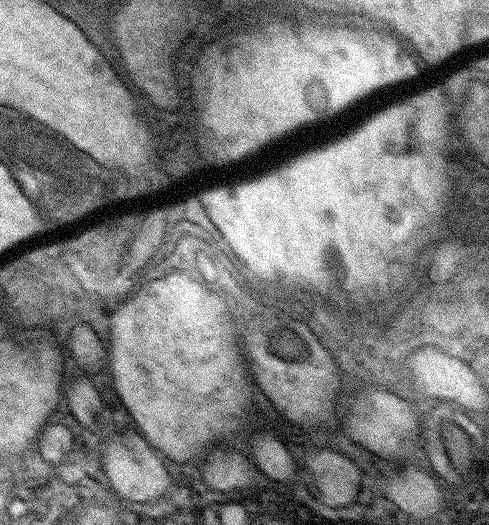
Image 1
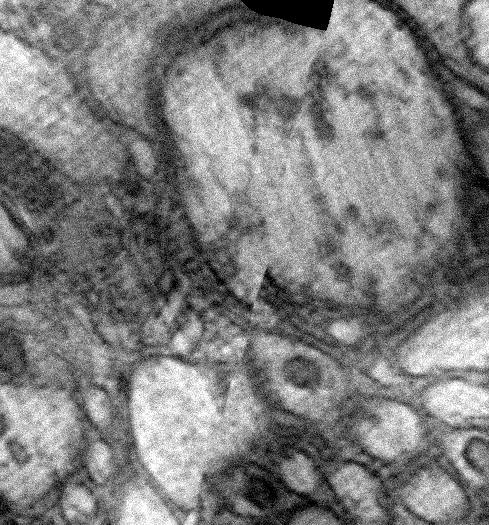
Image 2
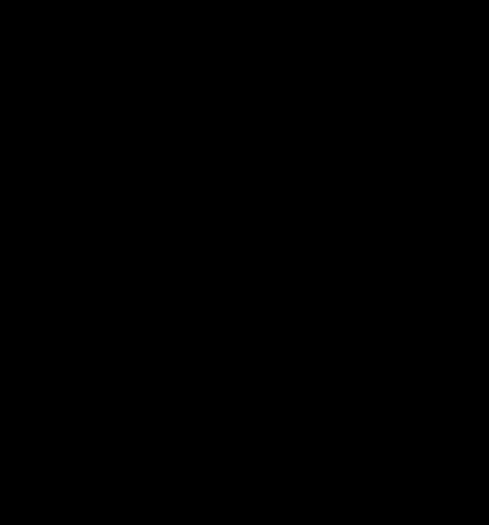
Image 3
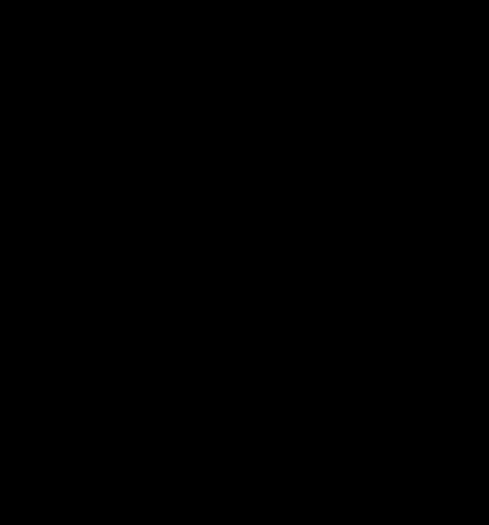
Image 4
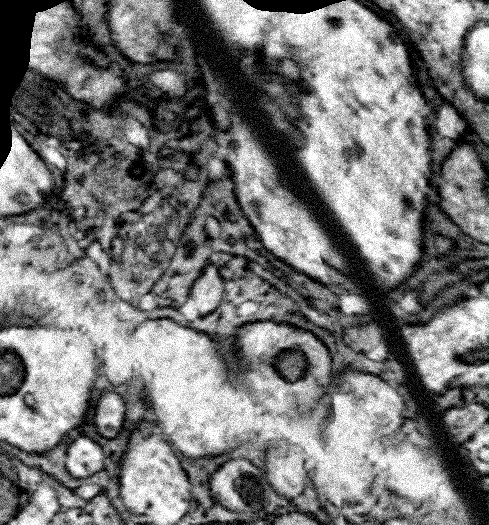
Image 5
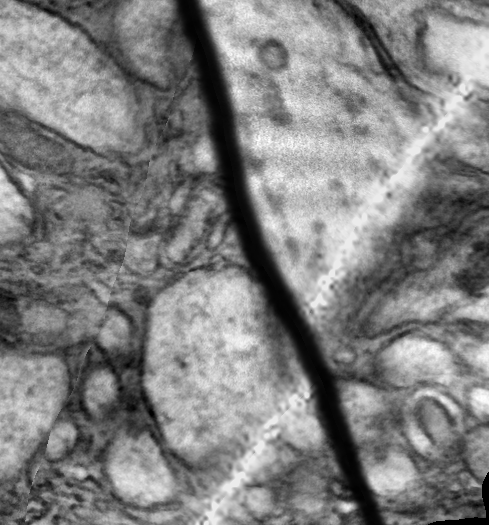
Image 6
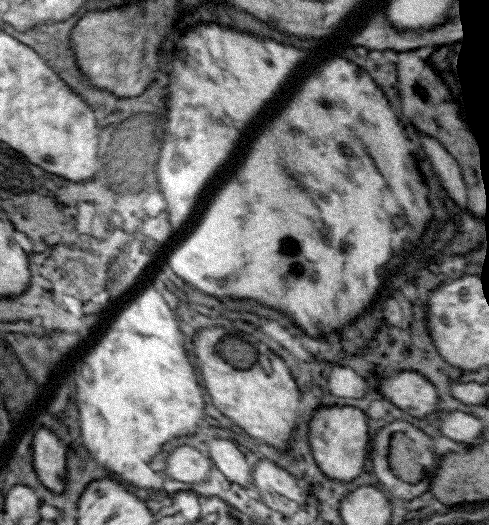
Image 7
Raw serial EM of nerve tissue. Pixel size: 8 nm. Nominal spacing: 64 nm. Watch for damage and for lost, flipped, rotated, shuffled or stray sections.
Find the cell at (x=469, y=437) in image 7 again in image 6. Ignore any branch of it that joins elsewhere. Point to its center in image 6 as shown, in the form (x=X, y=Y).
(x=485, y=404)

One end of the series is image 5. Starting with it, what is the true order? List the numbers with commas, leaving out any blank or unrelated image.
5, 2, 6, 1, 7

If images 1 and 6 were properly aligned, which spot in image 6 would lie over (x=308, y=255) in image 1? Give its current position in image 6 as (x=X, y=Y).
(x=294, y=272)

